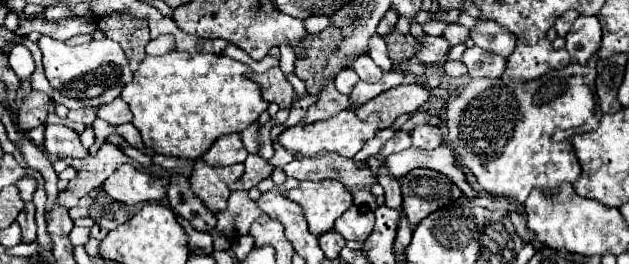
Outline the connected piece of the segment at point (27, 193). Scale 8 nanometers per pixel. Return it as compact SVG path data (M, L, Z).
M26 175L26 177L22 177L20 181L16 181L16 187L20 189L20 197L22 197L24 201L32 201L38 183L36 183L34 177L28 177L28 175Z

